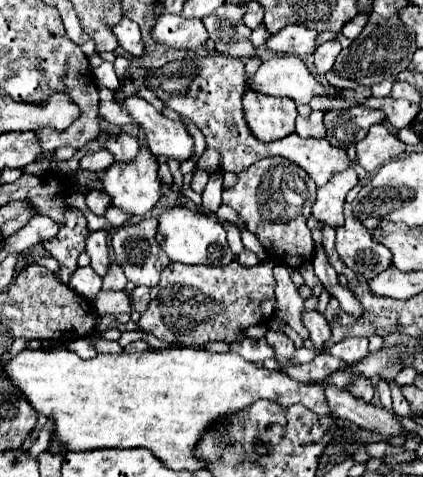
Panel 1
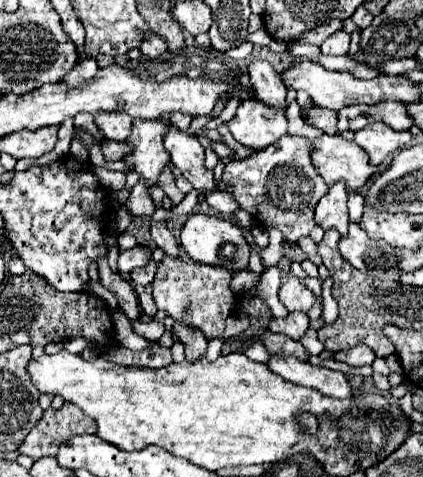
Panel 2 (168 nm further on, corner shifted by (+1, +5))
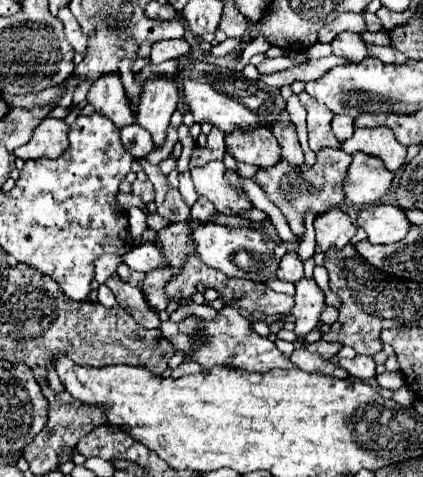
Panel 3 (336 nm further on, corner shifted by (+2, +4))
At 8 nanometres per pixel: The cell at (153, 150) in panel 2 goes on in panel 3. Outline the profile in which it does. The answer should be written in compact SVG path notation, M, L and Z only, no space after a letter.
M156 78L146 82L144 94L138 104L136 124L152 134L154 146L162 148L170 116L178 104L178 86L174 80Z

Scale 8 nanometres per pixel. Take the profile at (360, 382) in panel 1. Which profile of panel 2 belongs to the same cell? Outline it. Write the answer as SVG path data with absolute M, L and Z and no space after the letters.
M293 311L287 317L273 319L269 323L271 333L283 333L289 335L291 339L301 339L307 329L309 329L309 317L303 311Z

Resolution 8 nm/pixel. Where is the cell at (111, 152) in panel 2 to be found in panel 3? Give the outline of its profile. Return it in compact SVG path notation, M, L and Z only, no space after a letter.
M130 124L124 130L120 130L120 138L122 138L122 146L126 146L126 150L136 160L138 158L144 158L148 152L154 150L154 144L152 144L150 134L144 128L140 128L138 124Z

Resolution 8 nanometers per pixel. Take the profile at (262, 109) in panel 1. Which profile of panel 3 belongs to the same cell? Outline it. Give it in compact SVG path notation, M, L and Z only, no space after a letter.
M254 128L250 134L242 134L242 130L234 130L234 134L226 134L226 150L238 160L246 164L254 164L258 168L270 168L280 160L280 146L270 128Z

